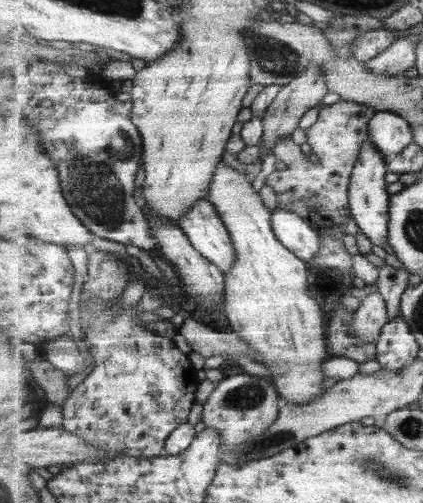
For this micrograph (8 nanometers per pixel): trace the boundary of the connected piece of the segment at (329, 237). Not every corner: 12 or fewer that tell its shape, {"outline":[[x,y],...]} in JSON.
{"outline":[[342,99],[291,136],[264,182],[319,231],[310,264],[354,277],[350,178],[376,109]]}

